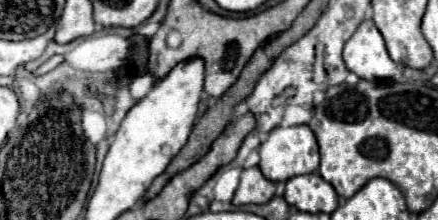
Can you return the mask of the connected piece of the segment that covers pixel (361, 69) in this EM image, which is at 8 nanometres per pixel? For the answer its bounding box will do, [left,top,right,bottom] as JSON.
[343,20,403,82]

